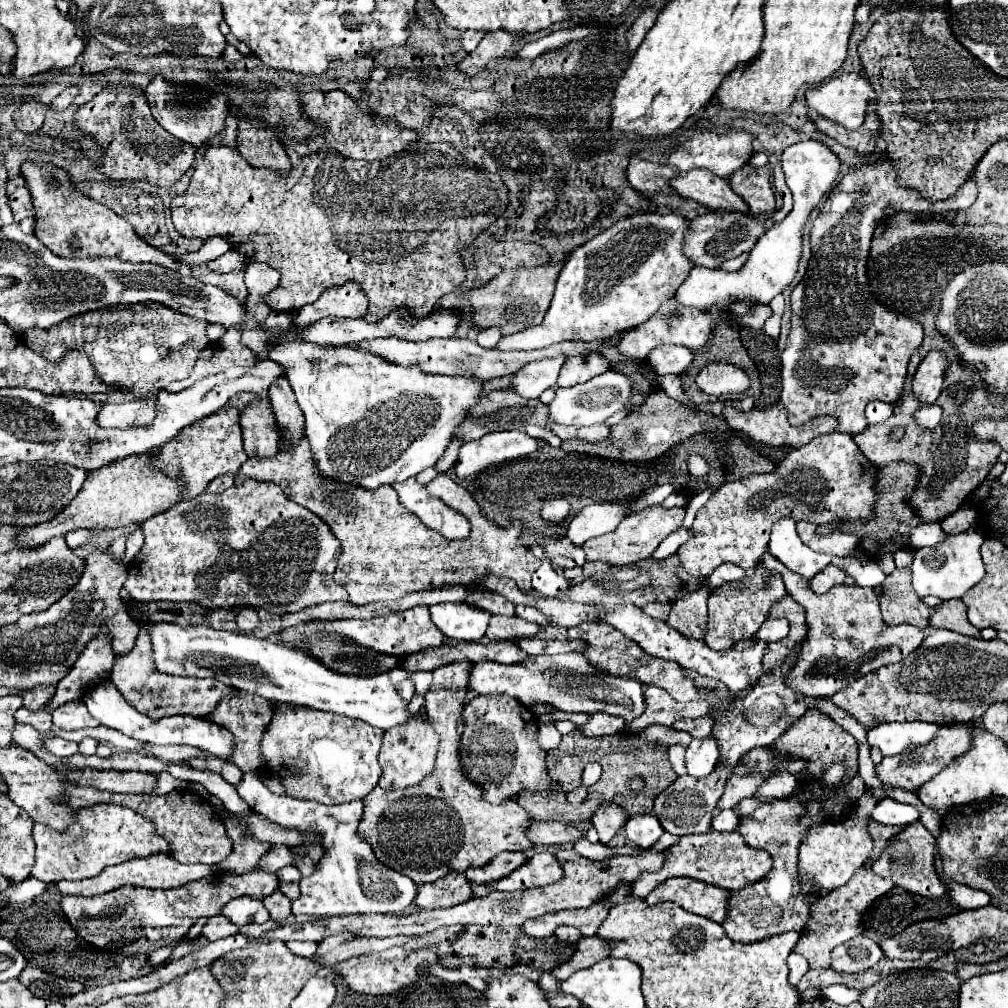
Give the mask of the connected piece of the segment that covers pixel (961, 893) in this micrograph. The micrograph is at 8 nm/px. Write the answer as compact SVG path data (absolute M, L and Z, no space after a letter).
M937 857L935 861L935 871L941 879L941 883L947 887L947 895L949 899L959 905L961 909L979 909L979 907L987 907L991 903L991 897L989 893L983 893L983 891L977 891L977 889L971 889L971 887L963 887L961 883L955 883L953 879L949 879L943 871L943 865L941 865L941 857Z

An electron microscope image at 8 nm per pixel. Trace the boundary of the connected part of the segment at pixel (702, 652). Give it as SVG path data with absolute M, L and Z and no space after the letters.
M625 605L623 609L615 609L611 613L607 613L605 609L599 609L599 611L601 611L601 621L607 621L609 625L613 625L621 633L625 633L629 639L639 643L647 655L675 661L681 667L697 671L699 675L713 677L713 679L725 683L731 691L743 691L749 685L757 685L763 675L763 655L767 653L767 643L759 641L757 637L743 639L743 641L739 641L739 645L733 645L733 649L729 649L729 651L713 651L711 647L707 647L705 641L689 639L683 633L679 633L677 629L669 627L665 621L657 621L657 619L645 615L641 609L635 609L633 605Z

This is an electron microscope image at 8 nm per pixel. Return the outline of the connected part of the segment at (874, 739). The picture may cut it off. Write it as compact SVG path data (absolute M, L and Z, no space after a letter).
M881 723L875 729L867 731L869 747L881 747L883 755L897 755L907 745L925 745L937 733L939 725L935 723Z

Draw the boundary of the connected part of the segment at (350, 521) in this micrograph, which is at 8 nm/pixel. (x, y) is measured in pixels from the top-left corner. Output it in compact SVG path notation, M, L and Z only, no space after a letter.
M303 435L293 449L281 449L281 453L273 459L247 459L237 475L223 475L211 481L211 485L207 485L209 493L221 493L231 487L239 475L259 481L275 481L291 501L307 507L331 527L335 537L341 541L335 581L347 589L349 599L355 605L401 599L405 593L441 587L443 583L469 585L487 573L509 577L523 593L527 593L531 591L531 575L541 565L541 561L535 559L525 545L521 545L521 525L501 529L481 517L479 521L475 519L477 545L455 547L455 541L445 539L439 531L423 525L415 513L407 511L399 503L391 485L371 491L323 477L313 461L307 435Z

